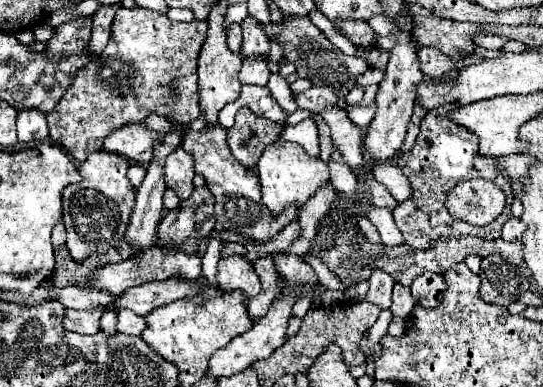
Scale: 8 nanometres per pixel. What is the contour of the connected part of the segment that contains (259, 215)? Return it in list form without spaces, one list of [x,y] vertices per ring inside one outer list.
[[[222,126],[188,130],[182,138],[182,148],[194,156],[194,170],[206,180],[206,186],[214,196],[216,220],[226,230],[246,230],[246,236],[266,240],[278,234],[282,226],[288,226],[292,220],[298,218],[298,206],[288,206],[278,218],[274,218],[274,214],[270,214],[266,206],[262,206],[258,176],[230,154],[230,148],[226,144],[226,130]]]

